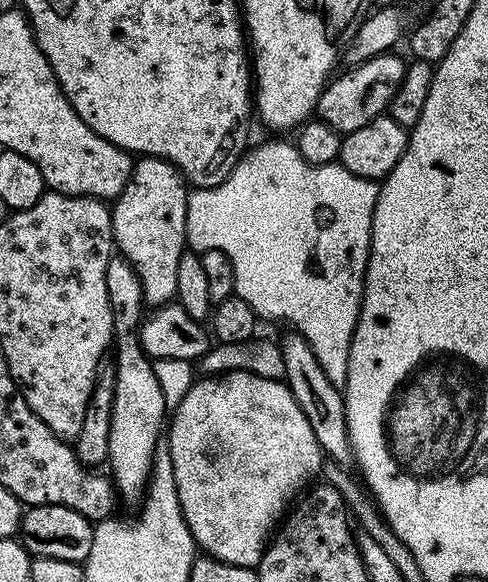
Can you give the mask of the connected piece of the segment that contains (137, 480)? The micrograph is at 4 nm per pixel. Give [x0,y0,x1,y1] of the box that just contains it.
[106,253,168,505]

